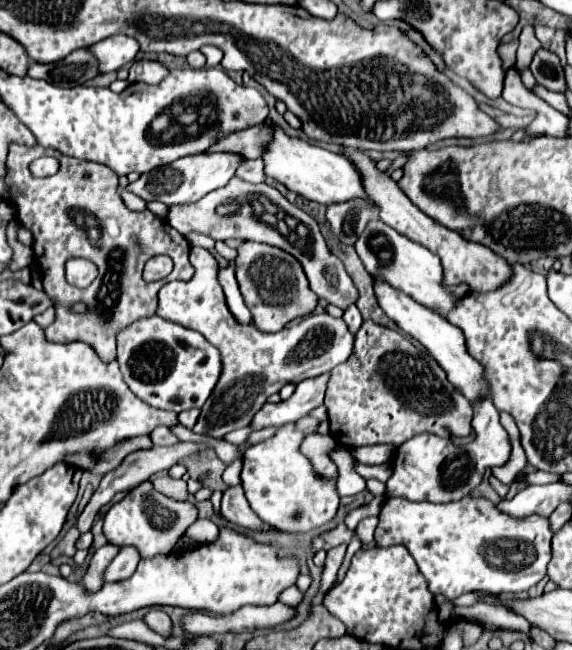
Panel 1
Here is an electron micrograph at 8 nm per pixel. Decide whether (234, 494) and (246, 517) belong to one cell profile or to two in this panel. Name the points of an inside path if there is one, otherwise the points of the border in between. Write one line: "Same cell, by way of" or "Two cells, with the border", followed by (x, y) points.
Same cell, by way of (241, 506)

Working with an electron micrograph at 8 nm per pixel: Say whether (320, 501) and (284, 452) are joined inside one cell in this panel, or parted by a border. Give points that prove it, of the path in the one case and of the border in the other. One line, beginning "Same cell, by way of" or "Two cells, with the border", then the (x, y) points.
Same cell, by way of (302, 479)

